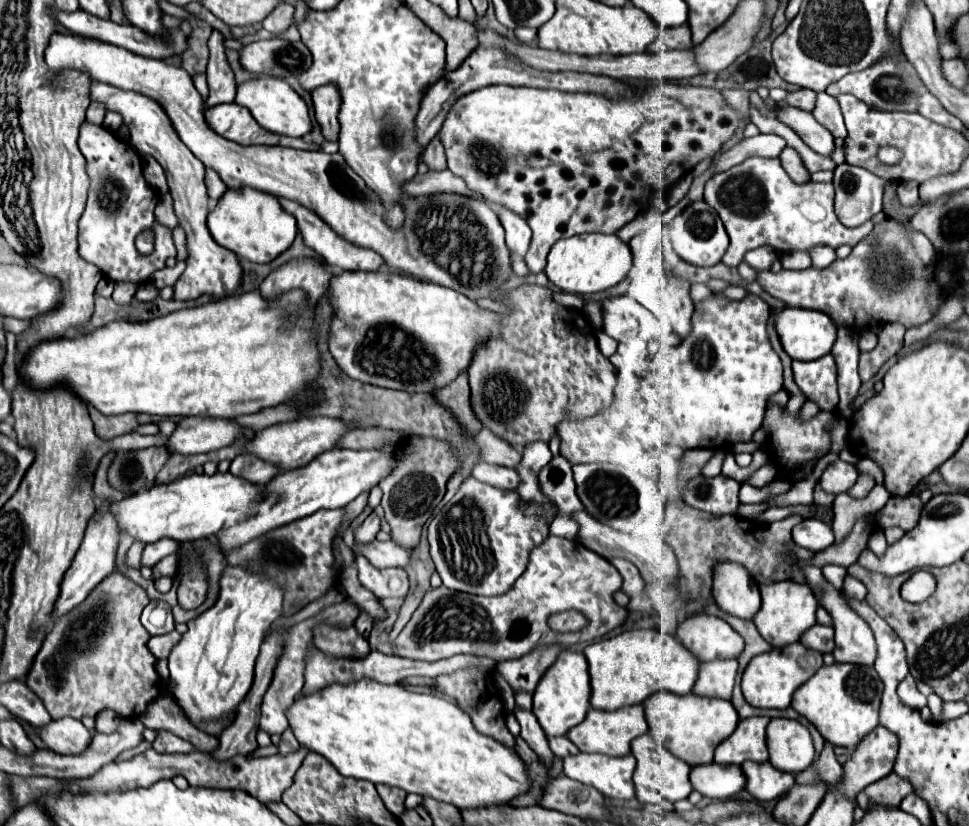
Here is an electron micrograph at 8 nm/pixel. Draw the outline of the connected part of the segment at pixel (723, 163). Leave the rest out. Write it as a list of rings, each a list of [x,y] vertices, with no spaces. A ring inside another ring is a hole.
[[[758,134],[754,138],[744,138],[736,146],[732,146],[728,152],[724,152],[716,164],[716,172],[724,172],[736,164],[740,164],[746,156],[764,156],[764,158],[776,158],[786,146],[786,140],[776,134]]]

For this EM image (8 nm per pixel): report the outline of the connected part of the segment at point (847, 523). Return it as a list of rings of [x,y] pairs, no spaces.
[[[876,484],[864,500],[850,498],[848,494],[836,496],[836,500],[832,504],[832,510],[834,510],[832,530],[834,530],[834,538],[836,538],[834,544],[840,544],[848,536],[848,532],[852,530],[852,526],[858,518],[880,510],[888,502],[888,498],[890,498],[890,494],[882,484]]]

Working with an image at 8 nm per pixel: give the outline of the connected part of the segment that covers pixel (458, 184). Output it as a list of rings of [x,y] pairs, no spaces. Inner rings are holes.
[[[448,170],[426,172],[426,174],[420,174],[420,176],[414,176],[410,182],[406,182],[402,186],[402,192],[406,192],[408,196],[430,196],[430,194],[438,194],[438,192],[454,192],[454,194],[462,194],[462,196],[476,196],[464,184],[464,180],[460,180],[458,176],[454,176]]]

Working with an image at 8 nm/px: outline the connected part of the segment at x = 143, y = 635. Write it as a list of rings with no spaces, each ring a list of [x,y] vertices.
[[[112,572],[88,594],[82,604],[72,608],[68,616],[60,616],[60,620],[56,620],[56,628],[52,628],[52,632],[44,638],[44,644],[26,678],[26,686],[44,702],[54,720],[66,716],[80,720],[82,716],[96,716],[102,710],[114,710],[122,718],[136,718],[144,714],[146,704],[160,696],[156,658],[146,646],[150,634],[140,624],[140,614],[148,602],[150,598],[142,586],[134,584],[122,572]]]

